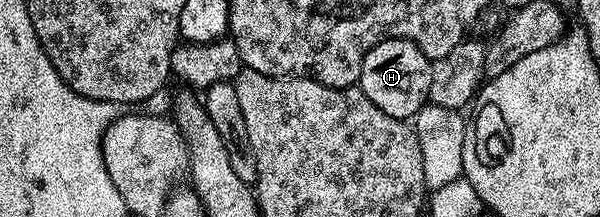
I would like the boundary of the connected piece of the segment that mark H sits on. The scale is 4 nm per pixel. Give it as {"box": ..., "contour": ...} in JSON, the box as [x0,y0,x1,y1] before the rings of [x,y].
{"box":[359,37,432,119],"contour":[[[387,37],[365,52],[359,88],[367,95],[367,99],[371,99],[371,103],[375,103],[375,107],[379,107],[379,111],[387,111],[387,115],[392,117],[413,119],[427,104],[432,78],[432,64],[414,41]]]}

